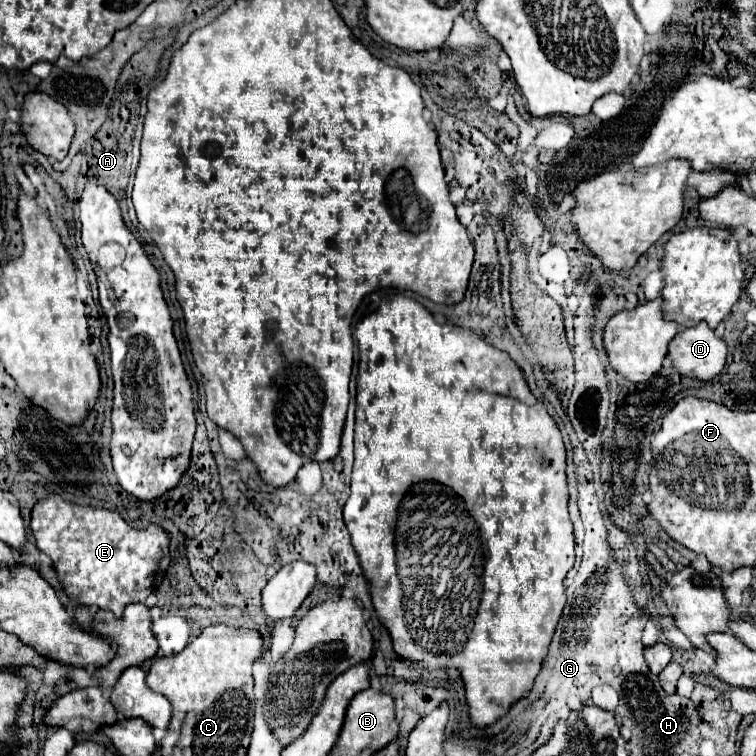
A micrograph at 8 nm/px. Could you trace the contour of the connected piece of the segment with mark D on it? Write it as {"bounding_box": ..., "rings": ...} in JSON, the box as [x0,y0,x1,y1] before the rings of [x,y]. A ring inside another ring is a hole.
{"bounding_box":[669,322,727,380],"rings":[[[705,322],[679,330],[669,342],[669,356],[677,372],[699,380],[711,380],[717,376],[725,366],[727,352],[727,342]]]}

